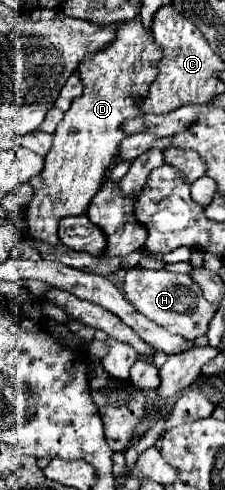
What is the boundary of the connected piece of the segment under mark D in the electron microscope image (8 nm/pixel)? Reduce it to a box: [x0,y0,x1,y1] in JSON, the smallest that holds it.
[27,17,161,245]

